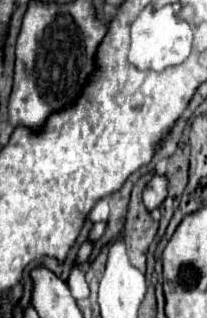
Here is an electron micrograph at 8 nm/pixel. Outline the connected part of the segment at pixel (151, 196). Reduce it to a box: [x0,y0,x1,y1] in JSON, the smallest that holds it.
[143,175,167,211]

